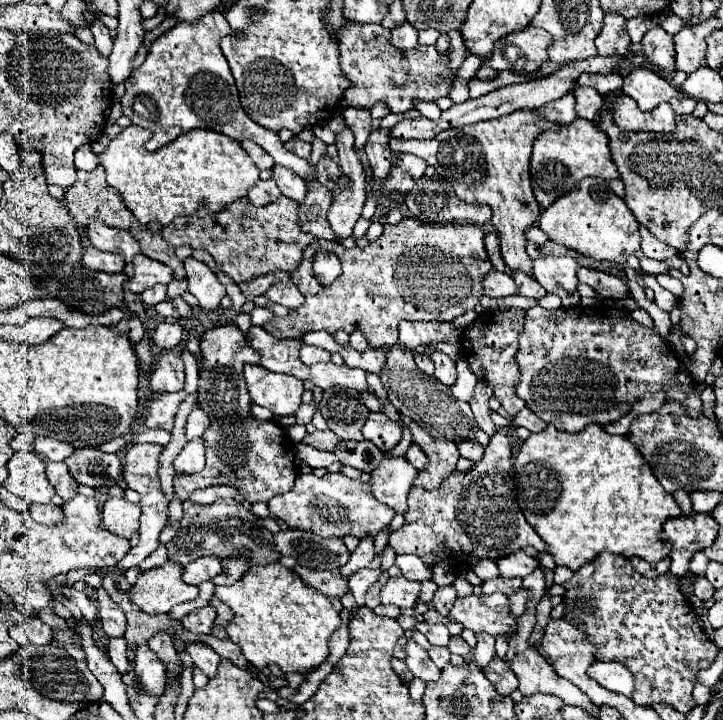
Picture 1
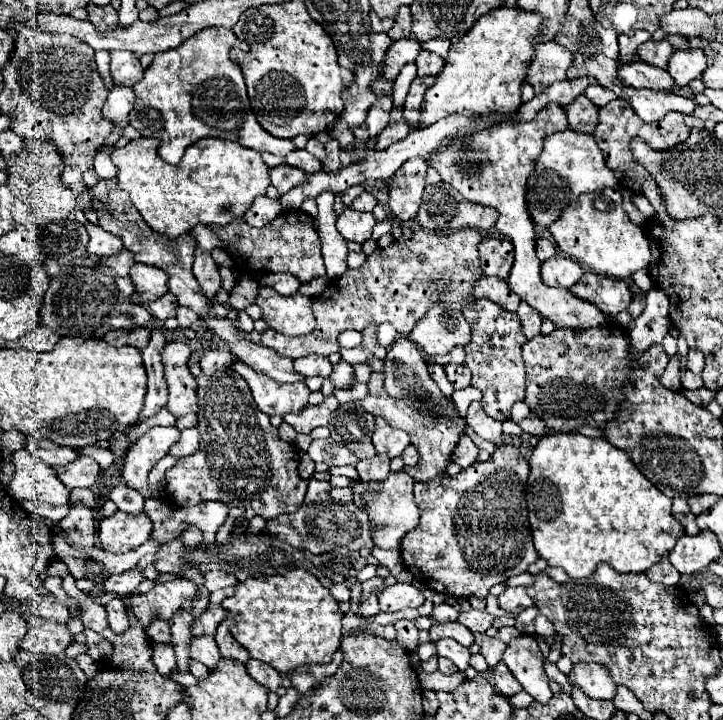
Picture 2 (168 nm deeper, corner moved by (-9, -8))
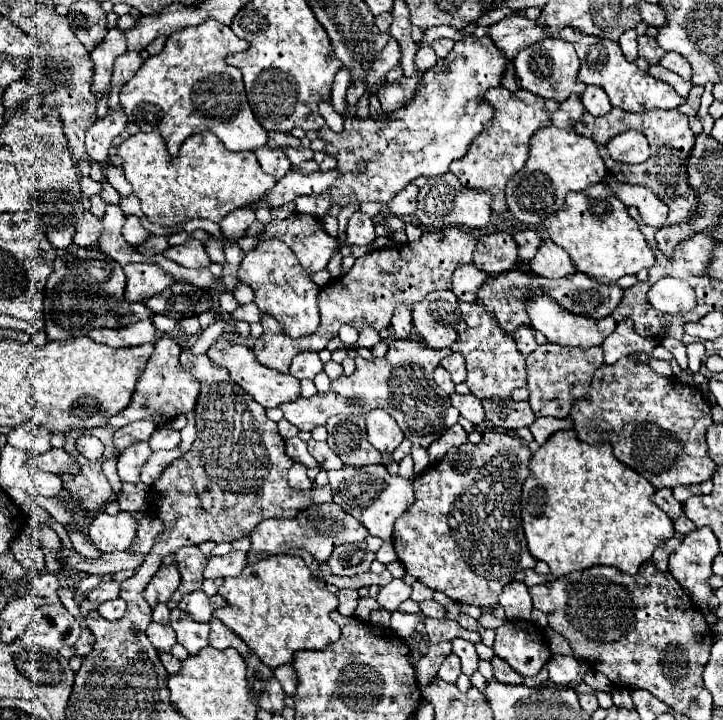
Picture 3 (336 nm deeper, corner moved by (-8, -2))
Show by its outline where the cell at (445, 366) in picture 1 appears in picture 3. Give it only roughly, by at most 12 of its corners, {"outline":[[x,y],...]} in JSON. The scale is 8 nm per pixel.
{"outline":[[461,354],[443,358],[441,364],[455,384],[465,380],[465,358]]}

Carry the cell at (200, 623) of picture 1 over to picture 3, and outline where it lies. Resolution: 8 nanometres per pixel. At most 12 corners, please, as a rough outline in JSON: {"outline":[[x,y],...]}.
{"outline":[[203,590],[185,594],[179,608],[197,622],[209,622],[225,598]]}

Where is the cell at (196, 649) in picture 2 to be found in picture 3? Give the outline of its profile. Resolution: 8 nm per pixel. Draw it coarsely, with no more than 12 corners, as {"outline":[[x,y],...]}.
{"outline":[[171,610],[171,628],[189,654],[209,644],[209,624]]}

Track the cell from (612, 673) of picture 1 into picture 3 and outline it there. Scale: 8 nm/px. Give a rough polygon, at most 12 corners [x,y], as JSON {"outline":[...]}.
{"outline":[[553,654],[549,680],[567,686],[581,676],[581,662]]}

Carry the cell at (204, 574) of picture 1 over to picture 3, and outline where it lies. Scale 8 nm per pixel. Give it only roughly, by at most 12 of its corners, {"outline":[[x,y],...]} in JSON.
{"outline":[[231,550],[209,558],[203,576],[239,576],[247,552]]}

